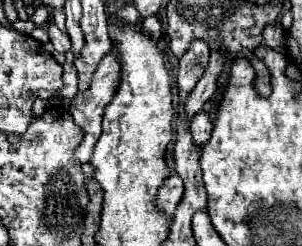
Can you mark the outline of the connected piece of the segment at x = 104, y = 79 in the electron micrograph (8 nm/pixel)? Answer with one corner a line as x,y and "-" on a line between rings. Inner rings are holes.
112,47
112,51
100,61
100,65
96,67
96,71
92,73
88,93
80,93
80,91
78,91
78,95
72,99
72,103
70,103
70,107
68,107
68,111
70,111
70,115
74,117
76,125
80,125
80,127
84,129
84,141
80,143
80,149
76,149
76,157
78,157
78,161
82,161
82,163
90,161
90,157
92,157
94,145
96,145
96,141
98,141
98,137
100,137
100,131
102,131
100,123
102,123
104,107
112,101
112,97
114,97
114,93
118,91
118,85
120,85
120,71
122,71
122,69
120,69
118,53
116,53
114,47

